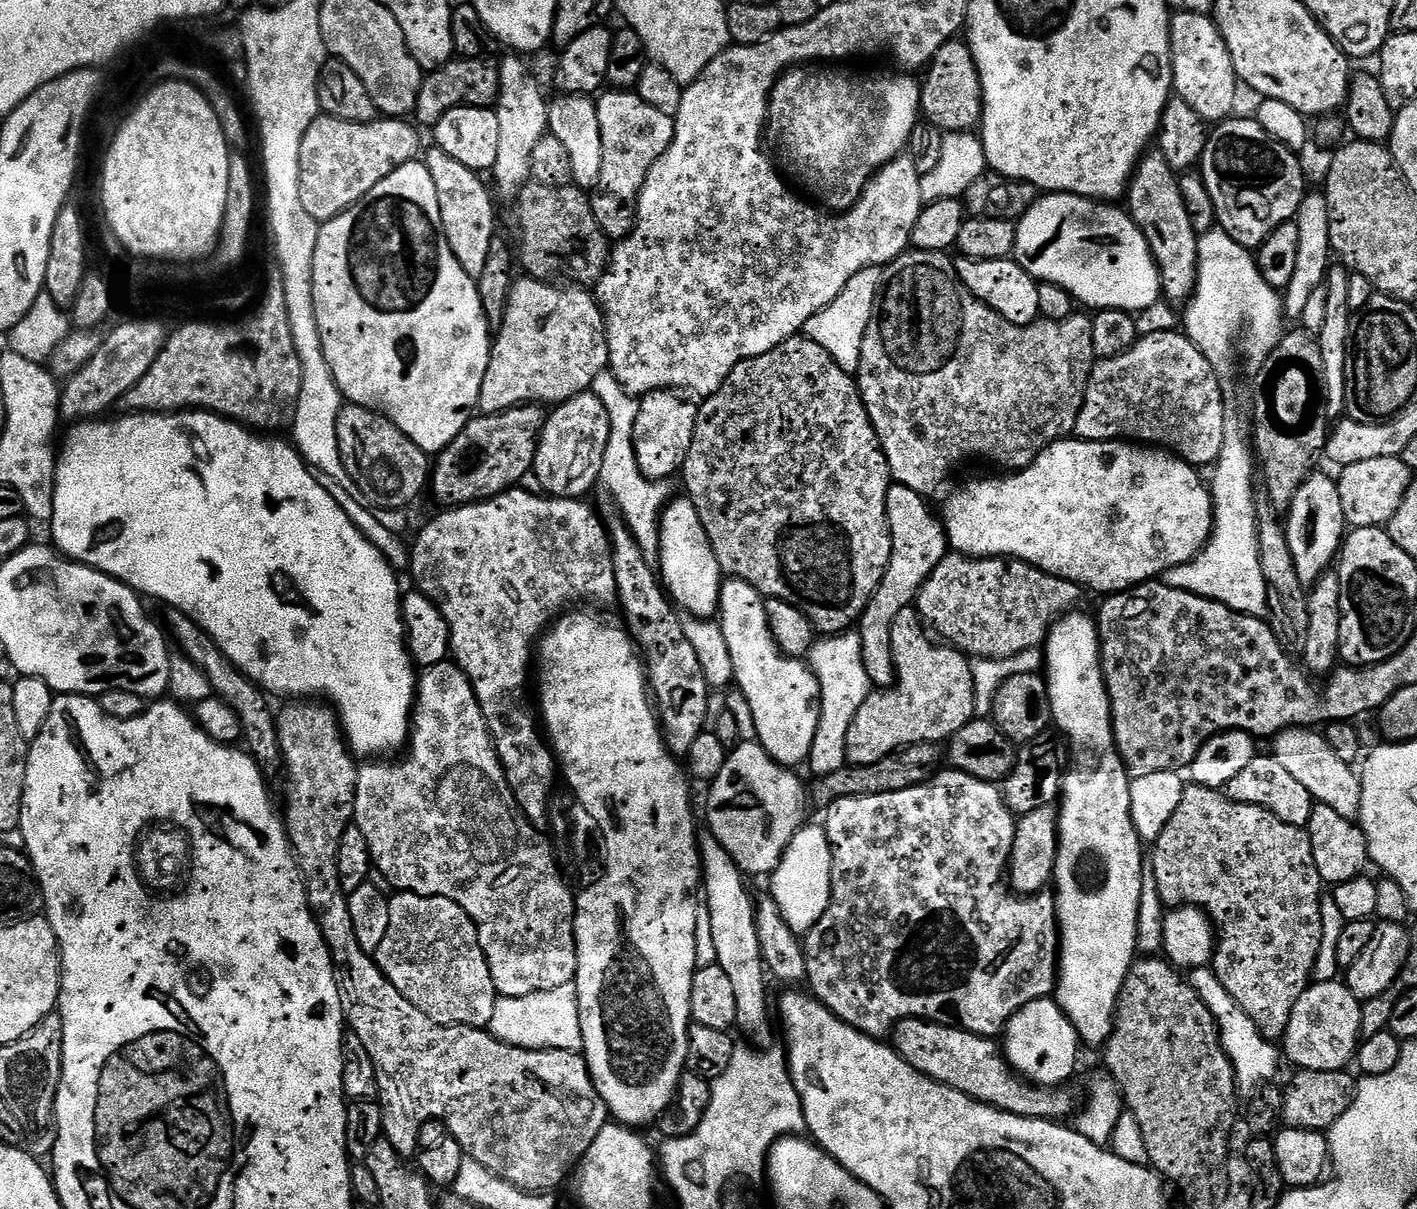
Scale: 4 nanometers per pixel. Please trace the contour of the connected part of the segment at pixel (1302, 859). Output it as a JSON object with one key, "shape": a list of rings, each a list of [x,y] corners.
{"shape":[[[1195,782],[1189,783],[1182,794],[1182,802],[1178,810],[1174,810],[1170,822],[1166,822],[1166,830],[1162,830],[1160,837],[1155,840],[1153,850],[1150,852],[1150,876],[1156,879],[1156,892],[1164,904],[1169,904],[1169,909],[1175,910],[1185,906],[1195,906],[1204,909],[1208,913],[1215,931],[1218,933],[1216,951],[1210,965],[1222,986],[1230,990],[1230,998],[1250,1014],[1254,1026],[1258,1026],[1260,1033],[1270,1042],[1276,1042],[1283,1037],[1290,1022],[1290,1014],[1302,998],[1309,984],[1313,983],[1316,963],[1318,962],[1318,950],[1322,946],[1322,906],[1320,901],[1325,895],[1326,885],[1324,879],[1318,874],[1318,866],[1314,864],[1314,850],[1310,846],[1310,838],[1307,831],[1298,826],[1290,826],[1282,822],[1270,810],[1262,806],[1250,806],[1249,804],[1235,804],[1229,800],[1221,789],[1207,788]]]}

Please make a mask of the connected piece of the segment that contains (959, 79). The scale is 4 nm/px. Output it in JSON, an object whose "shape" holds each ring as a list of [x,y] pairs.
{"shape":[[[963,39],[947,40],[938,54],[932,56],[927,72],[928,77],[922,80],[920,89],[923,119],[945,134],[972,132],[984,119],[984,91],[971,48]]]}

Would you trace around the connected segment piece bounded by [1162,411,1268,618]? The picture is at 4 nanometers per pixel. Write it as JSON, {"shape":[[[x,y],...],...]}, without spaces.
{"shape":[[[1229,411],[1224,418],[1224,437],[1222,438],[1222,454],[1218,454],[1214,467],[1211,469],[1210,491],[1212,494],[1212,536],[1202,551],[1190,562],[1182,566],[1174,566],[1166,570],[1162,577],[1163,583],[1174,586],[1178,590],[1193,592],[1211,600],[1217,600],[1232,608],[1235,612],[1245,612],[1248,616],[1261,618],[1268,615],[1268,591],[1266,578],[1262,578],[1262,562],[1258,562],[1258,538],[1256,537],[1256,492],[1252,489],[1252,479],[1257,479],[1258,464],[1254,459],[1254,444],[1250,432],[1244,429],[1240,416]]]}

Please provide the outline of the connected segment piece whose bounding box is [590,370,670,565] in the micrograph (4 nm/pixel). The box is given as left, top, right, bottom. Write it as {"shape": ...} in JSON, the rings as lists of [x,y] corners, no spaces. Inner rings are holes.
{"shape":[[[611,370],[598,374],[590,390],[600,399],[602,406],[606,406],[606,414],[610,414],[610,442],[606,470],[601,472],[599,483],[602,488],[604,484],[605,490],[616,499],[621,512],[619,515],[632,531],[632,537],[638,542],[646,562],[655,565],[660,558],[660,517],[664,514],[670,495],[668,496],[667,483],[645,478],[634,454],[634,422],[638,419],[639,399],[631,396],[623,388]]]}

